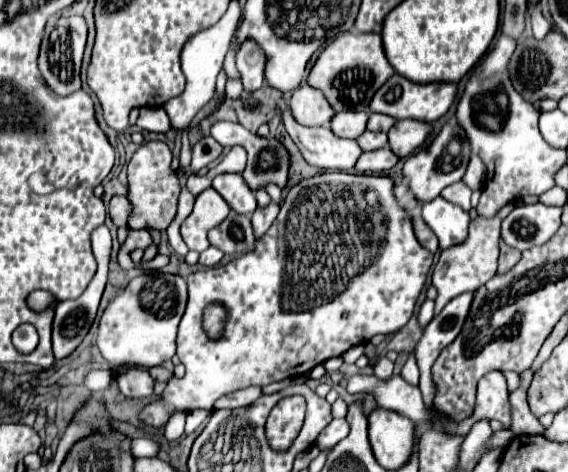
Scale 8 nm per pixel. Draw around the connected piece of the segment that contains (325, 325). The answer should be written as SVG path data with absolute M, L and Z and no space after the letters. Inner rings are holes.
M318 173L316 177L300 181L290 189L276 223L266 233L266 237L256 243L254 251L244 253L226 265L196 271L186 277L188 307L178 327L176 353L186 367L186 375L182 379L172 377L166 383L164 393L140 411L140 423L160 429L166 427L174 411L212 411L216 399L222 395L250 385L268 385L286 377L294 377L296 367L306 361L310 361L312 369L330 357L342 355L358 343L366 343L378 333L386 335L398 331L412 317L433 256L416 241L408 213L396 205L390 177ZM296 285L304 287L304 291L298 291L300 297L296 295ZM288 287L292 295L288 295L284 301L284 291ZM212 301L222 301L228 307L224 335L218 341L210 341L202 331L202 309ZM344 313L348 313L352 319L344 319Z

